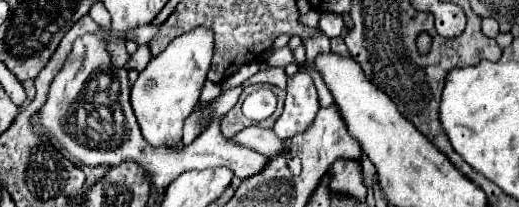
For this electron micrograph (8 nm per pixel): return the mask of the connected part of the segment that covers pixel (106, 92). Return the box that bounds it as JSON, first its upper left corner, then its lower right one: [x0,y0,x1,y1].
[37,30,269,190]

